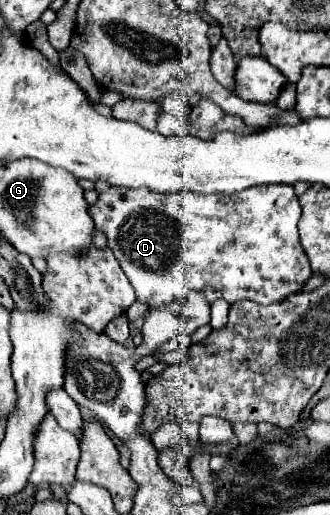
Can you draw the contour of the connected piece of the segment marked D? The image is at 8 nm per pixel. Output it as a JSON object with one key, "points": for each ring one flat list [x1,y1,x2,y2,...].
{"points":[[270,183,225,194,208,193,206,197,202,193,184,191,158,195,144,187,110,187,100,193,98,201,90,205,88,211,96,223,96,229,108,237,108,247,136,289,138,301,144,301,150,307,182,301,190,291,204,291,210,303,222,297,230,305,242,299,270,305,274,301,282,301,290,293,302,291,306,281,312,277,312,271,298,239,298,219,302,215,302,207,294,187,288,183]]}

